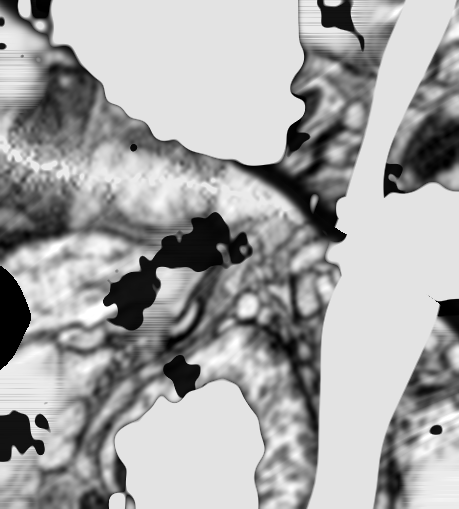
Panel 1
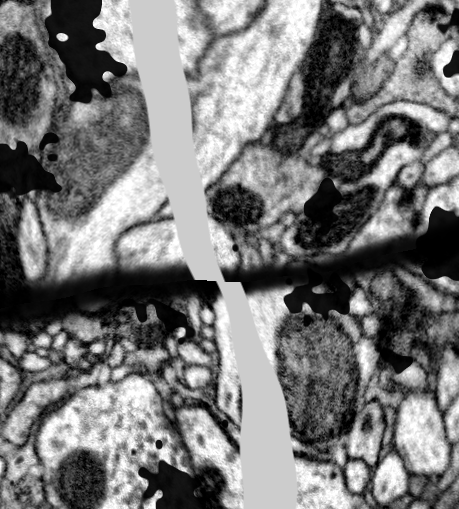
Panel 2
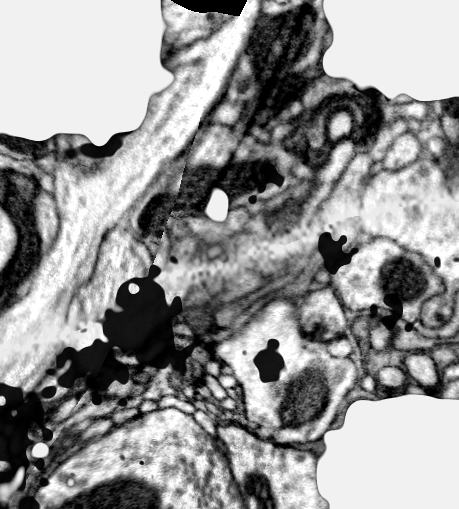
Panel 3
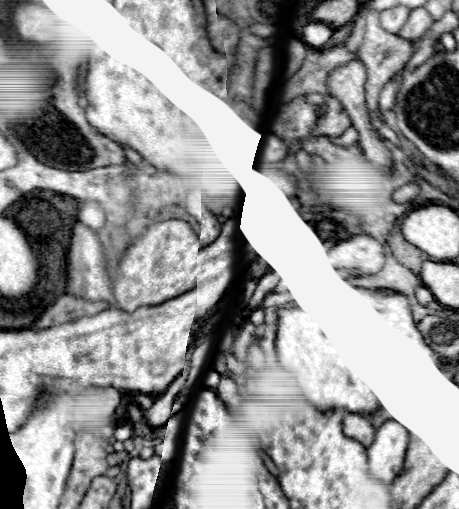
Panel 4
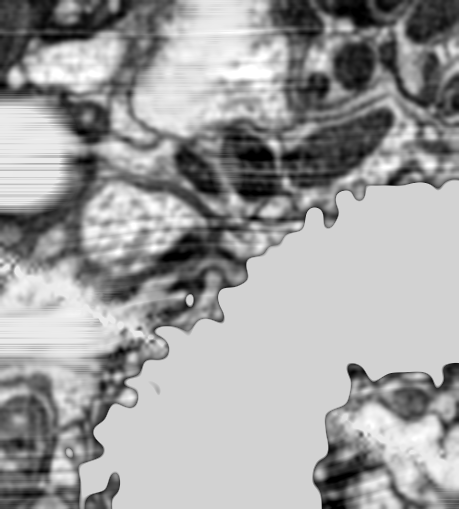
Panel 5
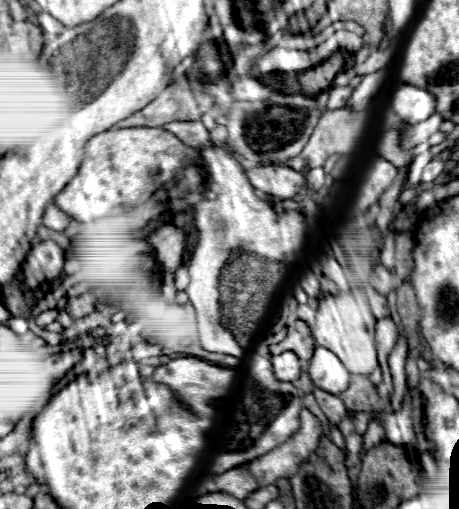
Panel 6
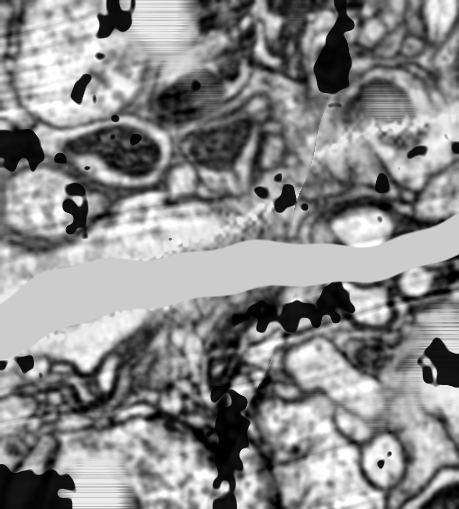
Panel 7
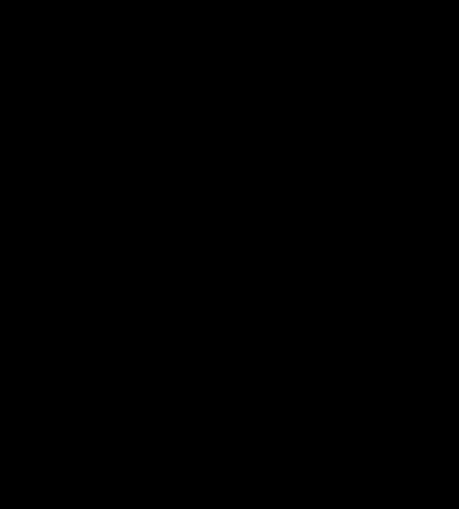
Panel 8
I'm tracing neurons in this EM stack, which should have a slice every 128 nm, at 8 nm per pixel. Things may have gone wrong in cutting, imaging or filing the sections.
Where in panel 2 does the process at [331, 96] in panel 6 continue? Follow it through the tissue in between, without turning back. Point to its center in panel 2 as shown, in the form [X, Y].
[411, 174]

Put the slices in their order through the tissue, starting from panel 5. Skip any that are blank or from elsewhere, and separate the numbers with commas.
5, 1, 7, 4, 3, 2, 6

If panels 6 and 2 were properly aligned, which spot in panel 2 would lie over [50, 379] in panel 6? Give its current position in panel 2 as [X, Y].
[61, 395]

